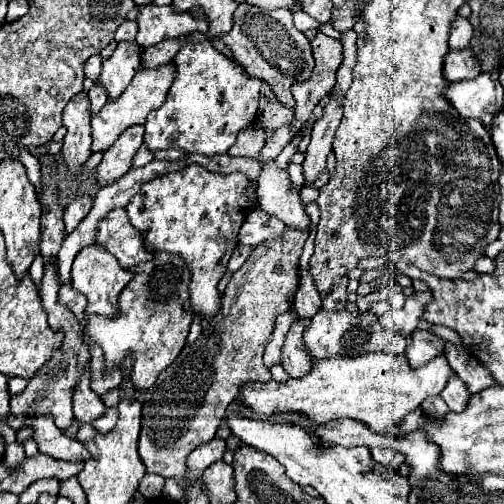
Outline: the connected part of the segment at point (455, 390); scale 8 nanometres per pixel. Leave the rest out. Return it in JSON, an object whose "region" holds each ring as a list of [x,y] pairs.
{"region":[[[452,377],[452,381],[448,381],[448,385],[444,387],[442,399],[444,399],[446,405],[450,407],[450,411],[460,413],[460,411],[464,411],[466,405],[468,405],[470,391],[466,389],[466,385],[464,385],[458,377]]]}

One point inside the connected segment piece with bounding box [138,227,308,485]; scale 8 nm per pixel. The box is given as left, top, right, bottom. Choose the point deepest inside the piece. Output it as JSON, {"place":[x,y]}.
{"place":[180,412]}

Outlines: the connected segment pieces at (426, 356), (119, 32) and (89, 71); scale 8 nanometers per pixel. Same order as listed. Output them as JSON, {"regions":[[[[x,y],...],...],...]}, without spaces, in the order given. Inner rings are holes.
{"regions":[[[[418,329],[412,337],[410,337],[410,343],[408,343],[408,349],[406,349],[406,355],[410,359],[410,365],[426,365],[430,359],[434,359],[436,355],[442,353],[446,341],[438,335],[434,335],[432,331],[422,331]]],[[[126,20],[116,30],[114,39],[117,42],[122,40],[135,41],[137,32],[138,32],[137,23],[135,21]]],[[[92,55],[90,59],[86,59],[84,63],[84,73],[88,79],[98,79],[100,77],[100,71],[102,71],[102,57],[100,55]]]]}

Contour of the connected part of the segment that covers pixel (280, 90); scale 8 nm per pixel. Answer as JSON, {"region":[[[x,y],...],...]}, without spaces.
{"region":[[[247,3],[239,4],[233,14],[232,29],[220,35],[220,39],[230,47],[232,55],[248,69],[248,73],[254,73],[256,77],[264,79],[268,85],[272,85],[276,99],[292,107],[294,97],[290,91],[290,85],[294,79],[306,81],[312,75],[314,69],[314,55],[310,41],[304,33],[300,33],[292,23],[292,13],[288,9],[274,9],[274,11],[262,11],[257,6]]]}

